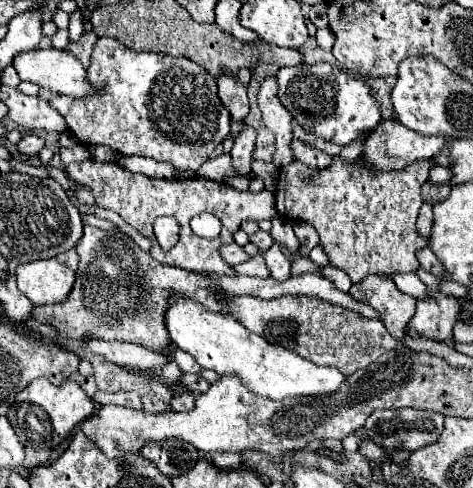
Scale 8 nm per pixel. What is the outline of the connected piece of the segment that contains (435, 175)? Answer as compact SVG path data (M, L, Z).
M432 166L430 168L430 178L432 182L448 182L448 178L452 178L452 172L444 166Z

